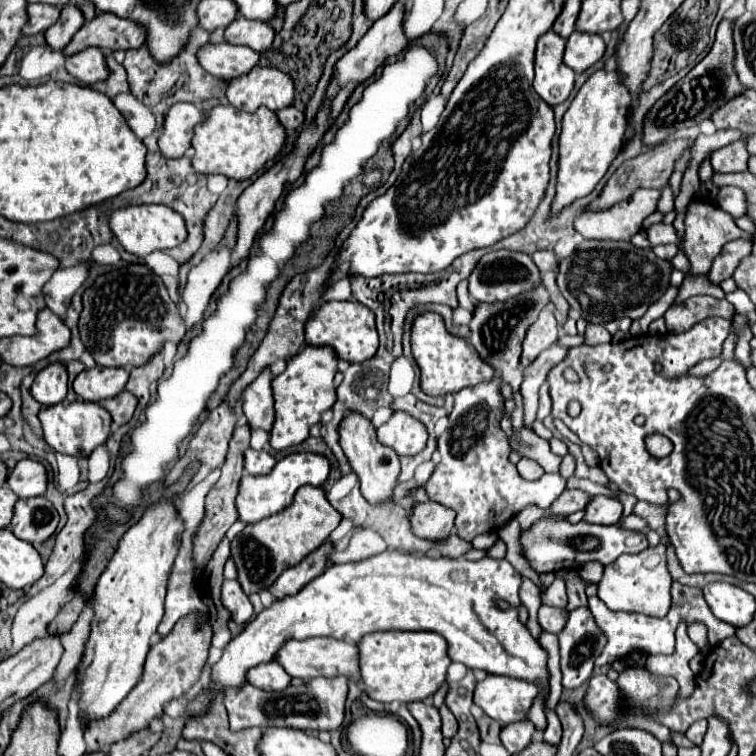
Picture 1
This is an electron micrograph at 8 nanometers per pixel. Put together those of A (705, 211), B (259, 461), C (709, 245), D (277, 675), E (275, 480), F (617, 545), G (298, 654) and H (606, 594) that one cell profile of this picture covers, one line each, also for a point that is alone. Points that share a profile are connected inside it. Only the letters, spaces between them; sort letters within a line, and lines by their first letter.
A C
B
D
E
F
G
H

